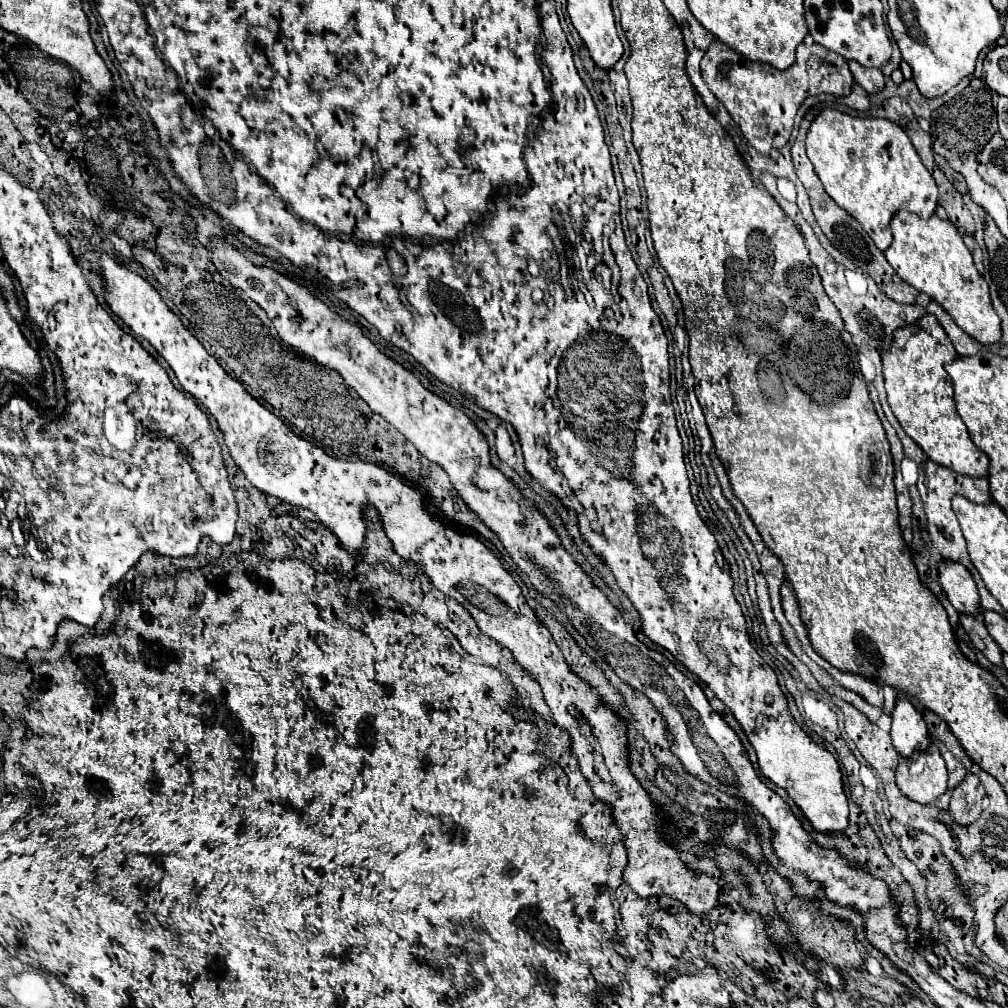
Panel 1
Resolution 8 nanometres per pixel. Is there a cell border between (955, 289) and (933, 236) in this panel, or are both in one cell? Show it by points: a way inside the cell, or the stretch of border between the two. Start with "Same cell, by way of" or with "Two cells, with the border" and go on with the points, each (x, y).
Same cell, by way of (946, 266)

